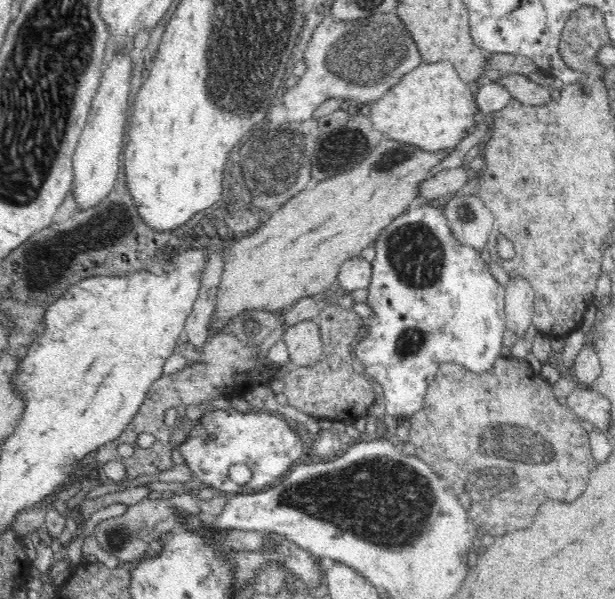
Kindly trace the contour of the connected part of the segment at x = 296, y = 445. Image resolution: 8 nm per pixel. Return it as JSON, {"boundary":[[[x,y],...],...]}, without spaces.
{"boundary":[[[204,409],[203,415],[199,417],[199,420],[201,421],[195,426],[195,429],[191,430],[189,437],[177,449],[180,448],[180,452],[185,460],[185,464],[188,466],[188,468],[190,468],[192,472],[194,472],[195,478],[200,479],[200,481],[202,481],[202,483],[208,487],[212,487],[214,489],[219,488],[224,492],[232,492],[238,495],[242,494],[242,485],[238,485],[236,482],[232,482],[232,480],[230,480],[230,472],[228,470],[230,470],[230,466],[232,466],[232,464],[247,464],[248,468],[250,468],[252,472],[252,480],[247,484],[248,492],[252,492],[252,490],[263,491],[272,485],[276,485],[276,482],[279,482],[282,478],[284,478],[284,476],[286,476],[286,474],[288,474],[288,472],[291,470],[292,464],[294,464],[296,460],[300,460],[300,454],[302,454],[304,451],[302,441],[298,433],[292,431],[292,427],[290,427],[284,419],[276,417],[272,413],[269,413],[269,411],[264,413],[254,409],[253,413],[242,415],[242,413],[238,413],[235,410],[229,413],[228,411],[222,411],[221,409],[218,409],[217,411],[206,411],[206,409]]]}

